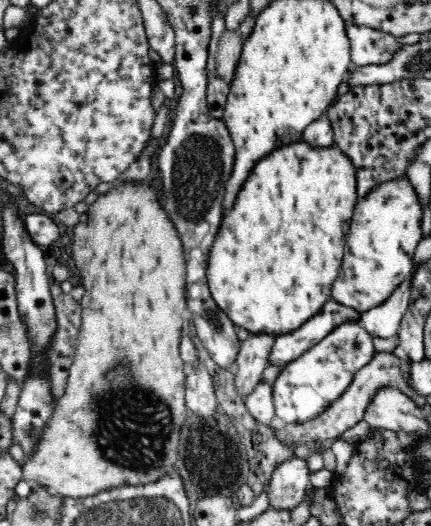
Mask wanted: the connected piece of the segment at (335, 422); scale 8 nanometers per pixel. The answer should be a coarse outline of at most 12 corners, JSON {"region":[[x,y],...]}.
{"region":[[375,350],[348,388],[278,437],[290,446],[336,439],[364,418],[378,390],[410,392],[399,350]]}

